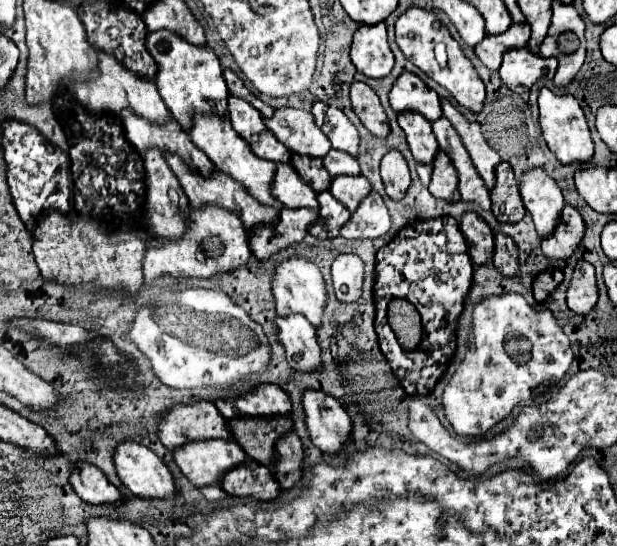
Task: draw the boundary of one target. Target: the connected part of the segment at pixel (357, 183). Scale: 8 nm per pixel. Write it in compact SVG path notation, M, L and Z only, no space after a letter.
M335 176L329 192L349 210L355 212L359 202L371 192L371 184L365 176Z

